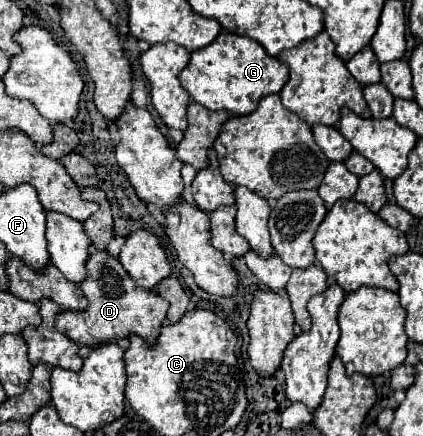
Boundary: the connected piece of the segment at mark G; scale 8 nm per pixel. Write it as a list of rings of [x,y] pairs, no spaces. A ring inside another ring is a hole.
[[[221,31],[213,43],[193,51],[187,67],[179,73],[183,89],[195,103],[213,111],[225,109],[231,115],[251,113],[259,99],[269,93],[279,93],[289,79],[289,69],[277,57],[265,53],[265,49],[249,37],[241,37],[229,31]]]

